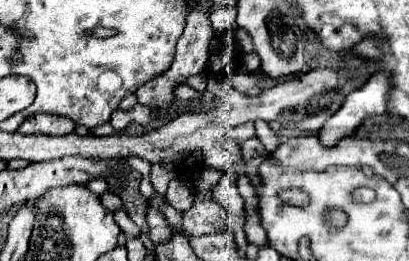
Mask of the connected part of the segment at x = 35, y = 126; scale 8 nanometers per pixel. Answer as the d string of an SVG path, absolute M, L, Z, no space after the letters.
M33 115L21 123L19 133L45 133L45 135L69 135L75 131L75 123L69 119L53 119L53 115Z

